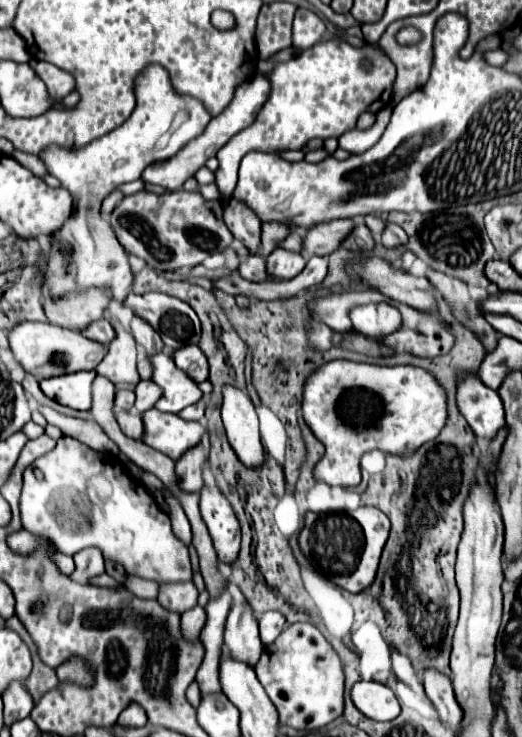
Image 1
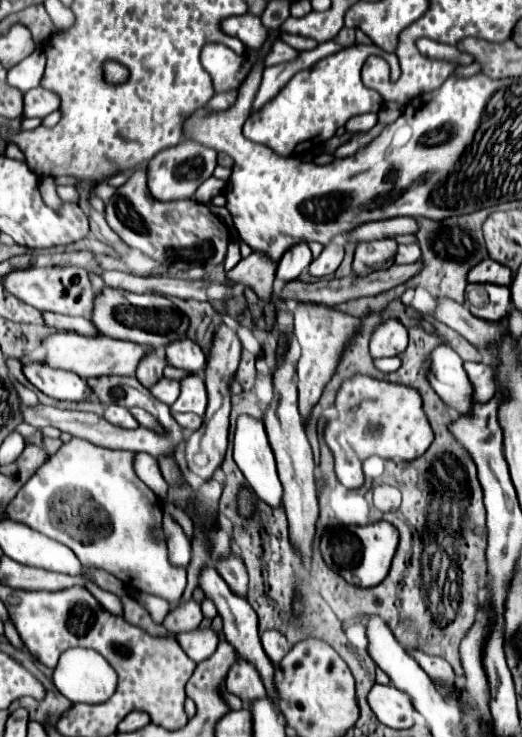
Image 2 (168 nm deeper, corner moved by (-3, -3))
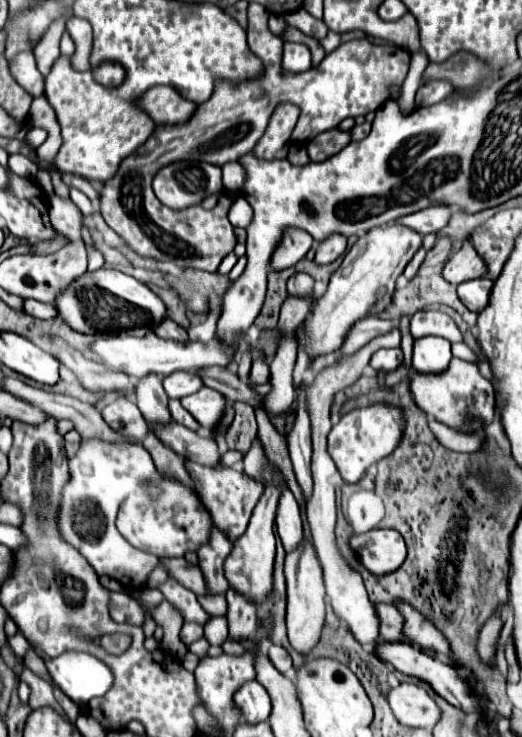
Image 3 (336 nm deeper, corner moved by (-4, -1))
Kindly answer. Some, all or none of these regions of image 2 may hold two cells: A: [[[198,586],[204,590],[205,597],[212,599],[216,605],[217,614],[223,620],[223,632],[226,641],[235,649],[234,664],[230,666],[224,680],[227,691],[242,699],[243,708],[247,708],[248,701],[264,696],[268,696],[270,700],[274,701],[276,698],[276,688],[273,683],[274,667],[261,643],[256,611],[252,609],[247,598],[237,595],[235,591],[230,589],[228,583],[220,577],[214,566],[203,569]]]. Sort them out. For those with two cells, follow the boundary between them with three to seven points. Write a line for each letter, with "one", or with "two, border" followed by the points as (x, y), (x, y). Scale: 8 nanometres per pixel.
A: two, border (235, 652), (239, 652), (257, 670), (267, 695)

